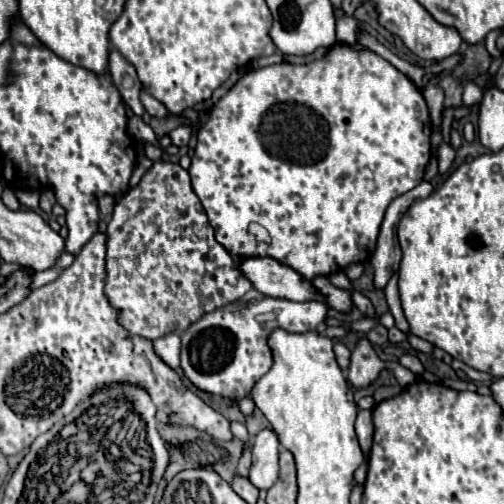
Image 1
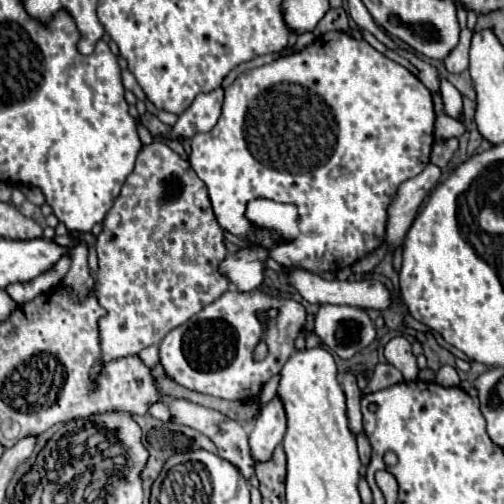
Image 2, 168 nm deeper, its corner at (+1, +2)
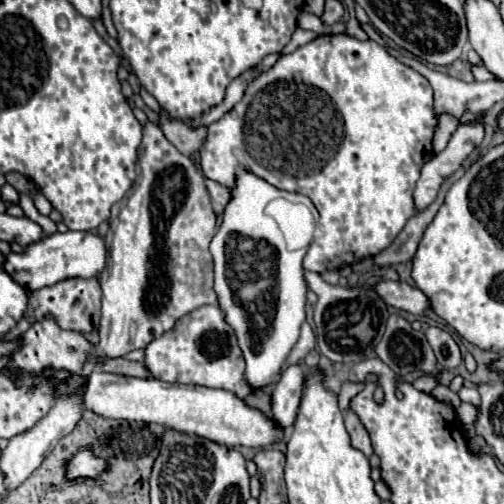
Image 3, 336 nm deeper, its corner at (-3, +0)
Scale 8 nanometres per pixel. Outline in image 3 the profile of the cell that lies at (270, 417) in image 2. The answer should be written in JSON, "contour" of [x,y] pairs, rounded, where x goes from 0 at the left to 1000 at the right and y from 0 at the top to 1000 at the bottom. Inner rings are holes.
{"contour":[[[577,724],[558,744],[538,784],[538,831],[554,851],[569,851],[585,835],[593,796],[601,784],[601,752],[605,752],[601,732],[589,724]]]}

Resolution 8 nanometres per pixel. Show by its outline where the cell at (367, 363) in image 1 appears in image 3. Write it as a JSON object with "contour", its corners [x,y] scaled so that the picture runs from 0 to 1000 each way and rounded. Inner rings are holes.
{"contour":[[[696,812],[685,815],[685,847],[688,847],[688,855],[692,855],[696,883],[700,883],[704,891],[720,895],[720,899],[732,907],[732,903],[740,899],[736,875],[732,875],[732,859],[728,859],[728,851],[720,847],[720,839],[712,835],[712,827],[708,827]]]}

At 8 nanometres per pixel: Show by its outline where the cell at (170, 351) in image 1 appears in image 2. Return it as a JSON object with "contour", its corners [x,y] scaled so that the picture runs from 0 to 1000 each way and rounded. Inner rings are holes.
{"contour":[[[300,685],[300,688],[292,688],[292,692],[284,692],[284,696],[276,700],[276,712],[280,712],[292,728],[304,728],[304,724],[315,720],[315,692]]]}

